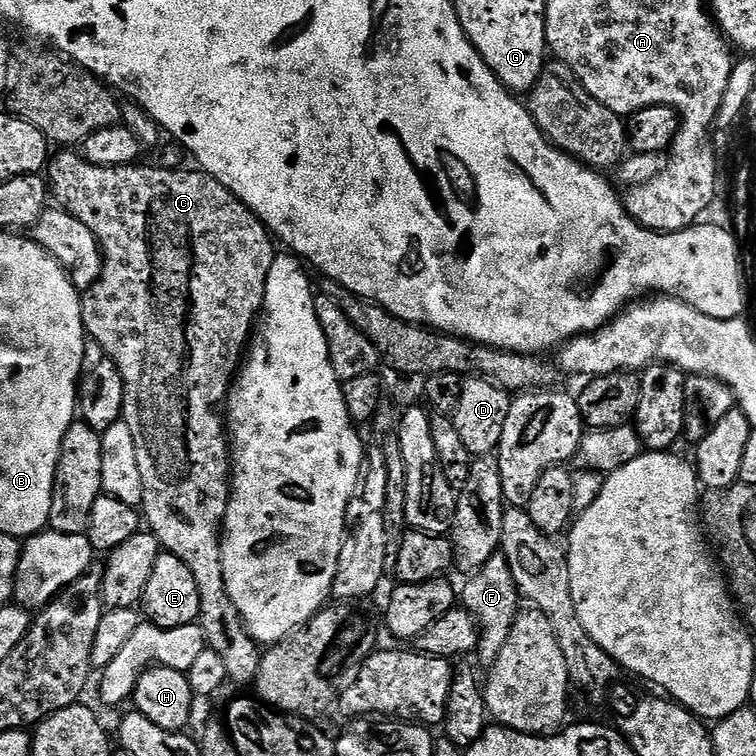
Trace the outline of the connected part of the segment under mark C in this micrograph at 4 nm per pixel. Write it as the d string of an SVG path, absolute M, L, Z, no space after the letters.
M60 150L51 157L50 167L46 172L46 180L50 185L50 196L59 207L71 216L76 216L82 226L90 229L96 241L100 243L100 253L104 255L104 273L100 281L89 292L83 293L80 301L84 331L98 346L102 346L105 357L118 366L124 383L124 414L122 422L130 426L130 434L134 434L134 450L138 450L138 474L142 474L142 490L144 503L142 516L146 521L149 533L156 536L161 549L174 558L182 558L186 566L190 566L190 574L194 574L194 582L198 582L198 598L200 599L199 625L203 628L205 642L211 655L222 658L222 666L226 670L228 680L244 688L255 685L258 666L262 655L261 645L253 640L248 627L244 625L242 614L238 614L238 606L230 602L230 594L226 594L226 578L222 574L220 561L220 545L222 543L222 525L228 509L228 493L230 491L230 440L226 435L226 420L216 413L216 407L223 405L228 399L228 390L242 364L246 345L254 332L254 325L261 315L264 306L264 291L266 278L270 274L270 266L274 255L273 237L264 223L241 202L222 182L209 176L207 172L193 170L172 171L170 169L151 166L143 168L140 162L135 164L120 164L117 168L107 168L101 164L92 164L84 159L76 150Z

